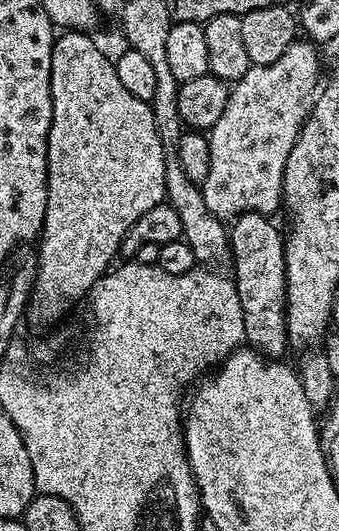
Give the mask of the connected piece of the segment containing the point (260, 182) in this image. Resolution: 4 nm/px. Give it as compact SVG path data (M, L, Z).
M297 41L286 49L286 53L282 53L282 57L278 57L278 61L271 65L251 66L240 80L231 84L226 109L222 109L222 117L218 117L216 124L207 132L210 173L206 173L202 190L206 207L214 217L231 221L251 211L272 217L276 210L281 210L286 157L290 157L290 149L294 149L294 141L308 117L310 104L321 82L320 55L316 51L319 51L317 44Z

